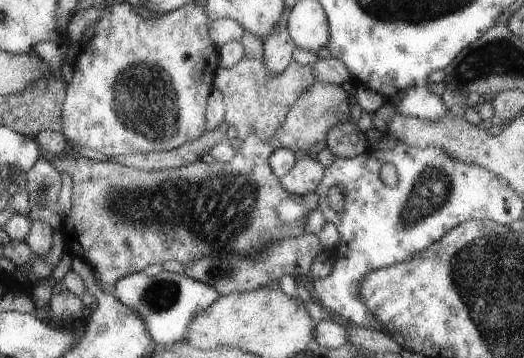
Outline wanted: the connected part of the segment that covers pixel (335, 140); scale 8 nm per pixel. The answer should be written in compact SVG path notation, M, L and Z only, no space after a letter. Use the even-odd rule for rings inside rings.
M350 121L328 128L325 143L334 156L345 159L354 158L368 148L365 133L360 132L357 125Z

